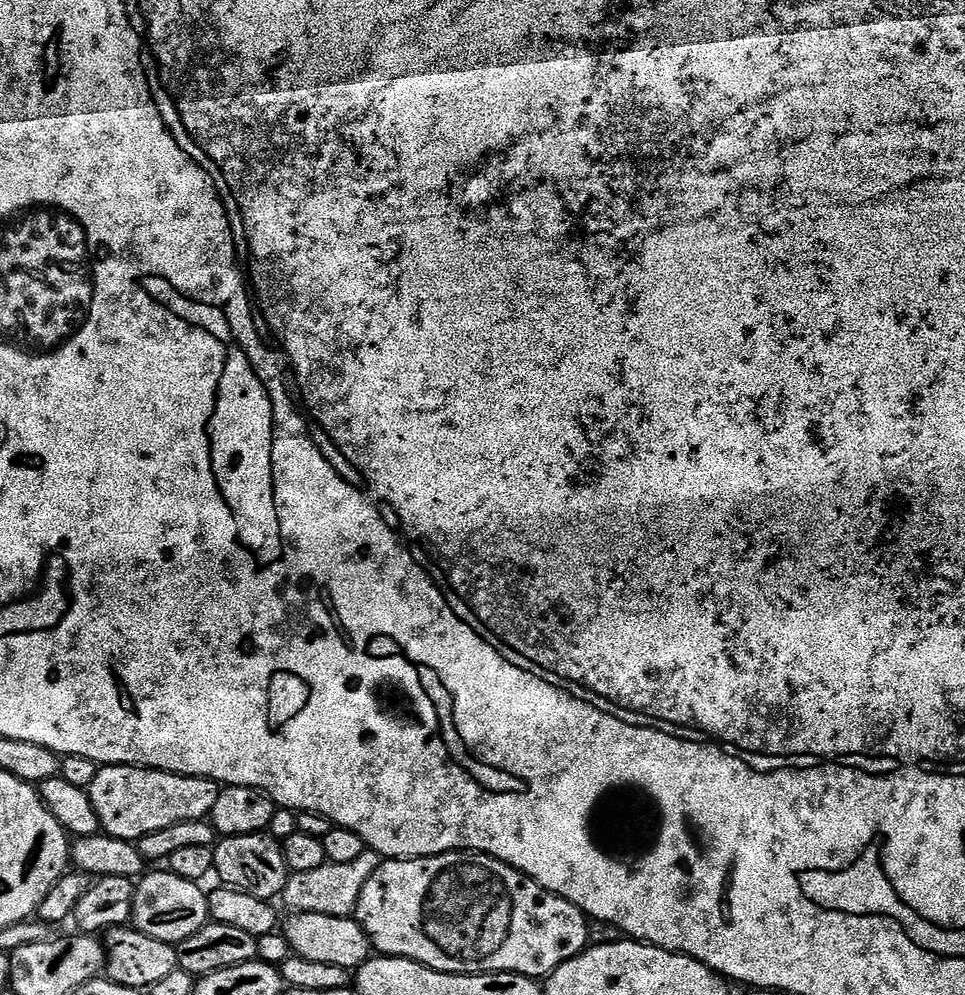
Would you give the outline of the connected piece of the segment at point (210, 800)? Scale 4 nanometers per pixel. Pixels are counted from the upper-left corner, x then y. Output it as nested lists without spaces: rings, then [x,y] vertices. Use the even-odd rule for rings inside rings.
[[[109,764],[100,768],[98,778],[94,778],[87,790],[94,810],[98,810],[101,829],[119,840],[139,842],[146,834],[166,830],[166,826],[211,817],[221,785],[201,776],[133,768],[131,764]]]

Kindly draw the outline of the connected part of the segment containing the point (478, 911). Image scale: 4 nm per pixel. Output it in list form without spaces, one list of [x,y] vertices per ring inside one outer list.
[[[443,852],[437,856],[385,859],[378,866],[378,870],[374,870],[370,882],[366,882],[366,886],[362,886],[362,894],[358,898],[354,919],[360,923],[362,930],[368,936],[368,941],[379,955],[406,958],[424,964],[427,968],[433,968],[435,972],[449,972],[459,976],[483,976],[494,972],[513,972],[533,978],[547,978],[552,975],[561,962],[570,962],[570,958],[577,956],[590,944],[589,917],[585,916],[582,910],[578,910],[578,906],[574,906],[574,902],[566,902],[566,898],[553,892],[547,892],[542,886],[538,886],[538,882],[534,882],[516,868],[503,864],[501,860],[474,852]]]

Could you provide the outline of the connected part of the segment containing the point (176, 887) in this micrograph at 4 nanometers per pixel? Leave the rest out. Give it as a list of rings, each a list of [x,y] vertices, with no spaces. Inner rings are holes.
[[[170,870],[152,872],[139,877],[134,894],[131,923],[137,932],[150,934],[158,942],[180,945],[183,940],[198,934],[209,923],[208,892],[197,881],[178,878]]]

